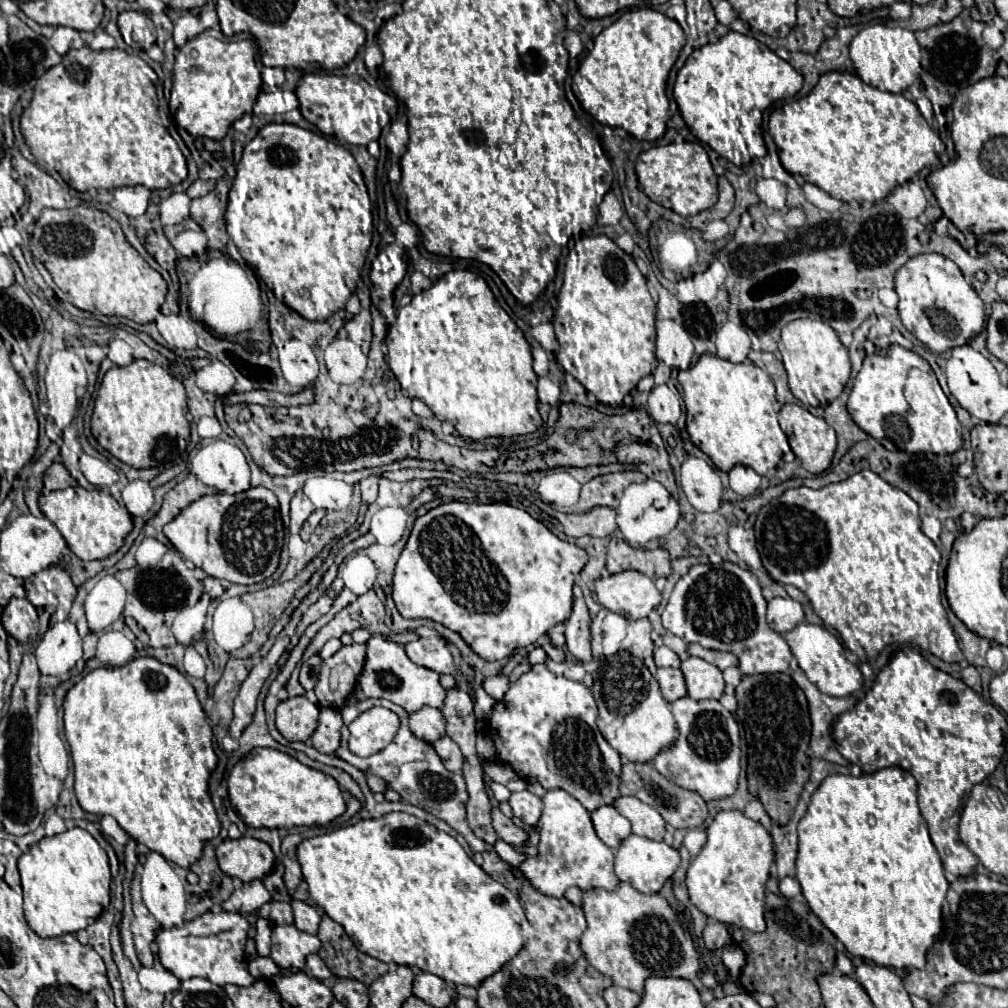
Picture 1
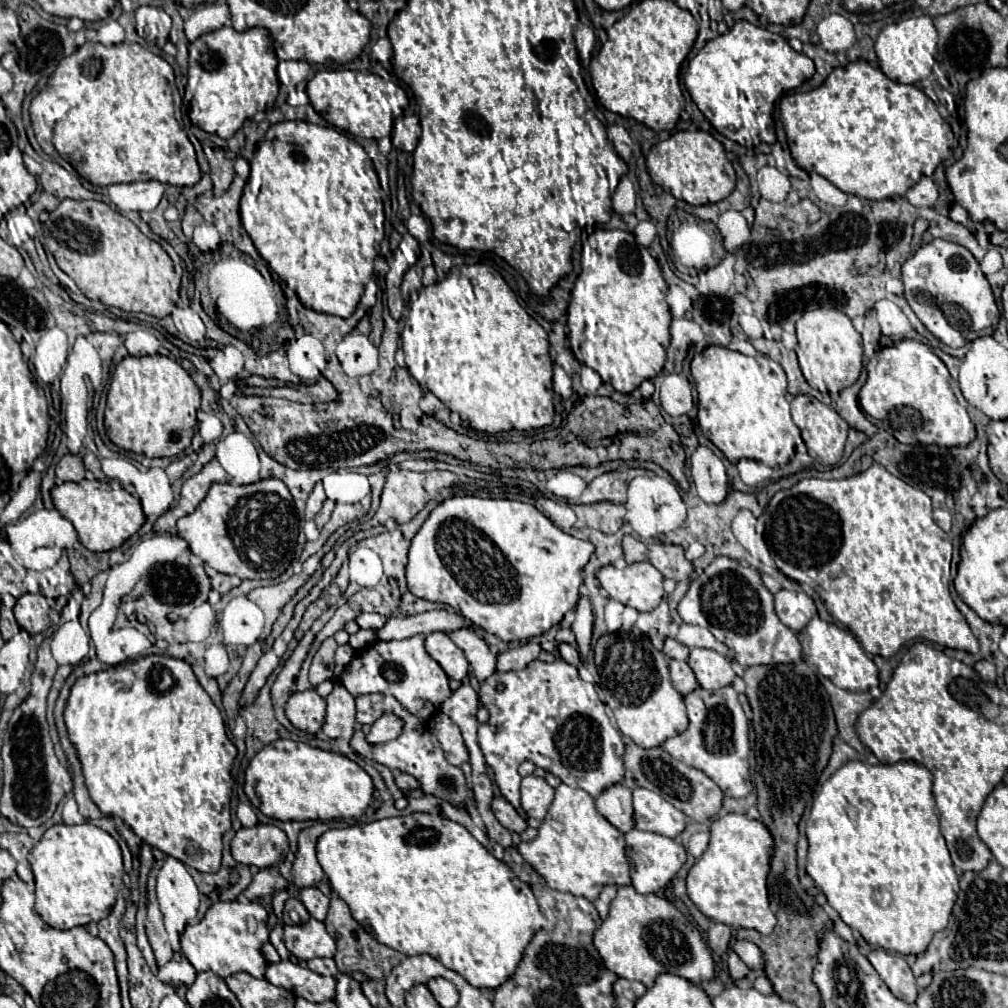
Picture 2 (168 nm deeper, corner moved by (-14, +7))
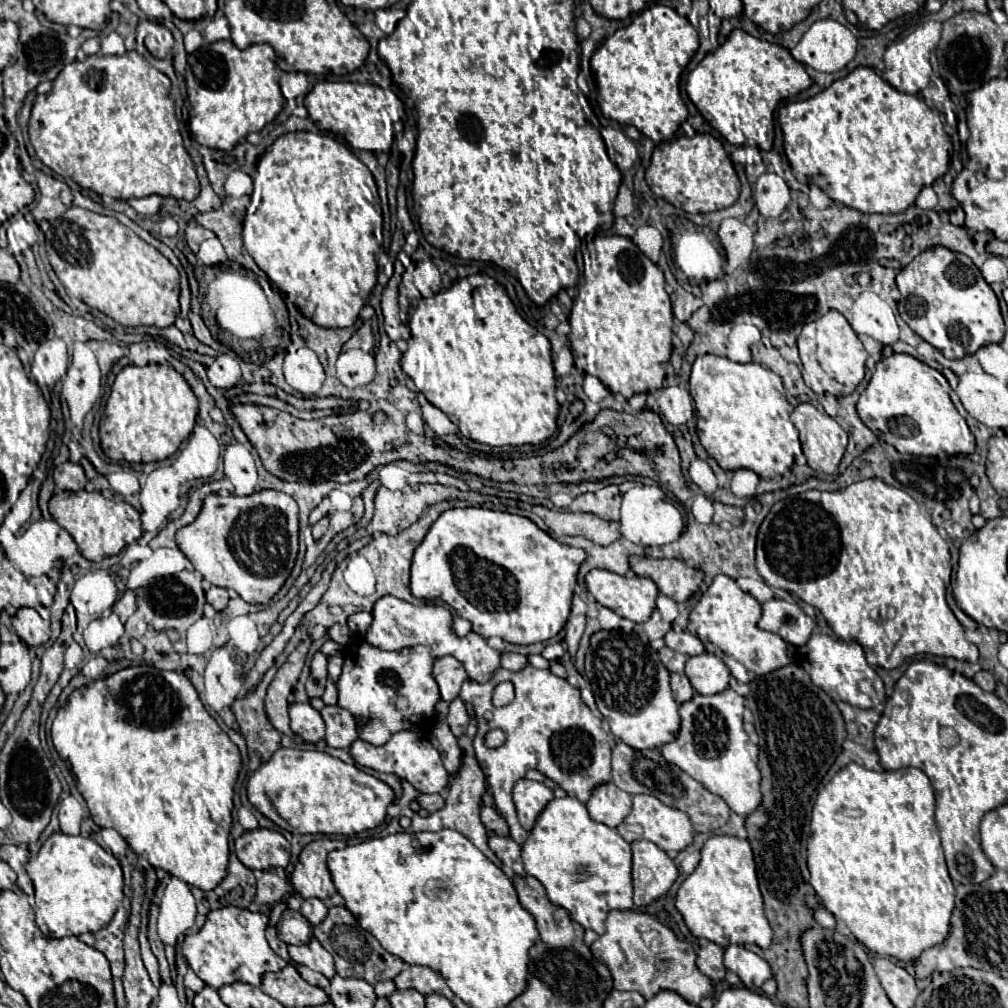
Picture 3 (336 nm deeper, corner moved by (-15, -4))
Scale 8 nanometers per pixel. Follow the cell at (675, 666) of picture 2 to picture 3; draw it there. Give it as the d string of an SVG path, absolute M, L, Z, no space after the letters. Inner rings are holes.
M671 674L671 688L673 688L673 696L679 704L691 700L695 694L695 690L685 674Z

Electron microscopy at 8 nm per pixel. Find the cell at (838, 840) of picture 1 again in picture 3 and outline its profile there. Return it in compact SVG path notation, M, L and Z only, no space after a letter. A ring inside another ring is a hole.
M851 762L835 774L815 800L811 838L807 842L807 866L811 872L809 884L823 900L823 906L835 918L843 920L871 954L893 956L901 962L917 960L921 952L941 944L949 934L955 888L947 872L933 814L933 786L917 768L873 772Z

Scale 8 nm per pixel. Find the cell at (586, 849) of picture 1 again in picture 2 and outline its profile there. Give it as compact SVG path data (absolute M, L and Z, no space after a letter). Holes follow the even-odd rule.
M558 785L554 801L538 827L538 835L518 845L520 855L542 875L542 879L558 891L582 895L588 901L598 899L604 885L630 885L630 863L626 857L624 833L618 831L608 819L604 819L594 799L568 785Z

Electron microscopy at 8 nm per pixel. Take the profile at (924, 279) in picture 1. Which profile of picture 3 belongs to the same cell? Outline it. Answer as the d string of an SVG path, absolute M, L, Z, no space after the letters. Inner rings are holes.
M943 246L929 248L897 274L897 288L901 292L901 318L913 332L941 350L945 358L963 358L985 344L1003 340L1005 326L997 296L965 254L951 252Z

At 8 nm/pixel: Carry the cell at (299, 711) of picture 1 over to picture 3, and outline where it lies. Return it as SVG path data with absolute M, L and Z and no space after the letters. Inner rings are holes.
M291 704L289 706L289 718L291 718L291 730L301 736L305 742L315 744L325 736L325 722L321 714L309 704Z

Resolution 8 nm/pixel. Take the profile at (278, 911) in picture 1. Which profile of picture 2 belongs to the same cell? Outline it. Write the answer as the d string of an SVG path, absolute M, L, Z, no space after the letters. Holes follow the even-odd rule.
M288 899L286 901L286 907L284 907L284 921L286 923L292 923L292 925L296 925L296 923L304 923L304 921L308 921L310 919L310 915L308 915L308 911L304 909L304 905L302 903L298 903L298 899Z

